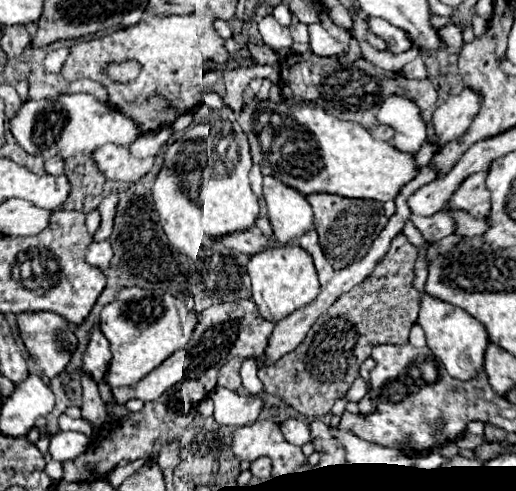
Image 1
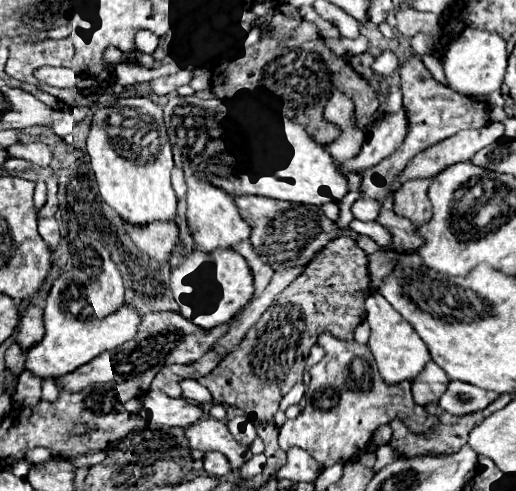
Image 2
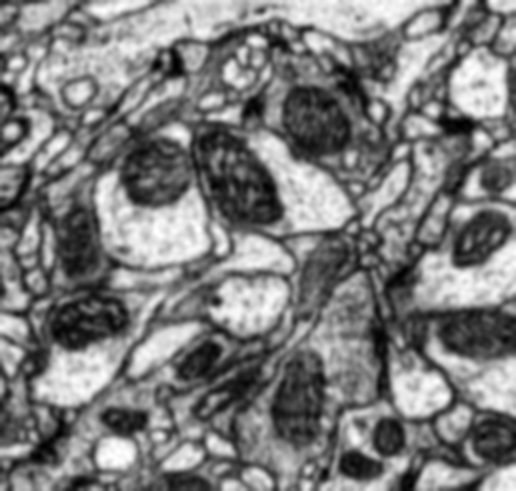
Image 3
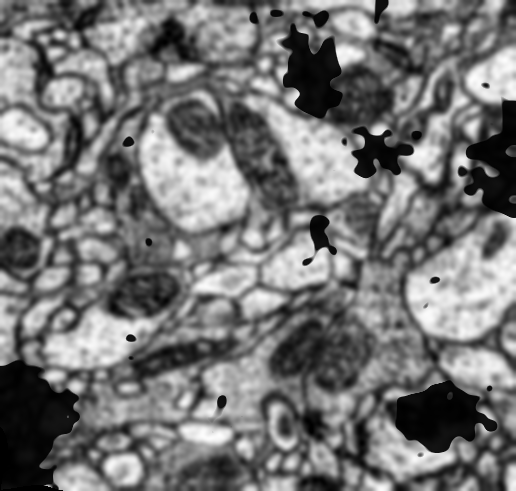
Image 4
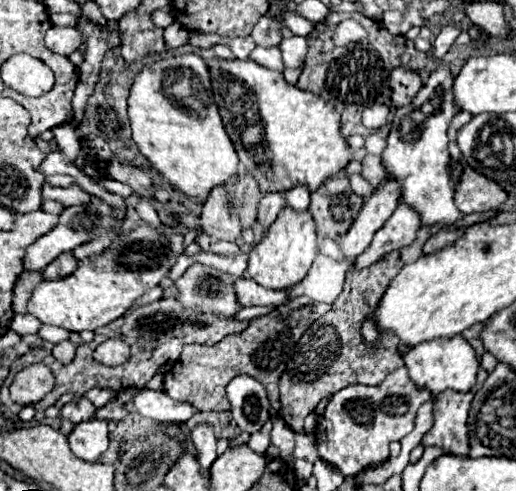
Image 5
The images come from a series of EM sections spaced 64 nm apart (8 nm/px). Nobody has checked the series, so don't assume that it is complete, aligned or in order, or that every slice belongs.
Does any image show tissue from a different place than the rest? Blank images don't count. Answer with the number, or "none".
none

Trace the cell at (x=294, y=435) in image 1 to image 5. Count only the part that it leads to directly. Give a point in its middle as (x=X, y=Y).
(x=250, y=408)

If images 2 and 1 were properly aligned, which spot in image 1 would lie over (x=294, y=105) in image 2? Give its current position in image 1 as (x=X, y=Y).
(x=351, y=110)

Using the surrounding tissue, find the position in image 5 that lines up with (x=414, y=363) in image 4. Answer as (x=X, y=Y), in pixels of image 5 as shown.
(x=380, y=363)

